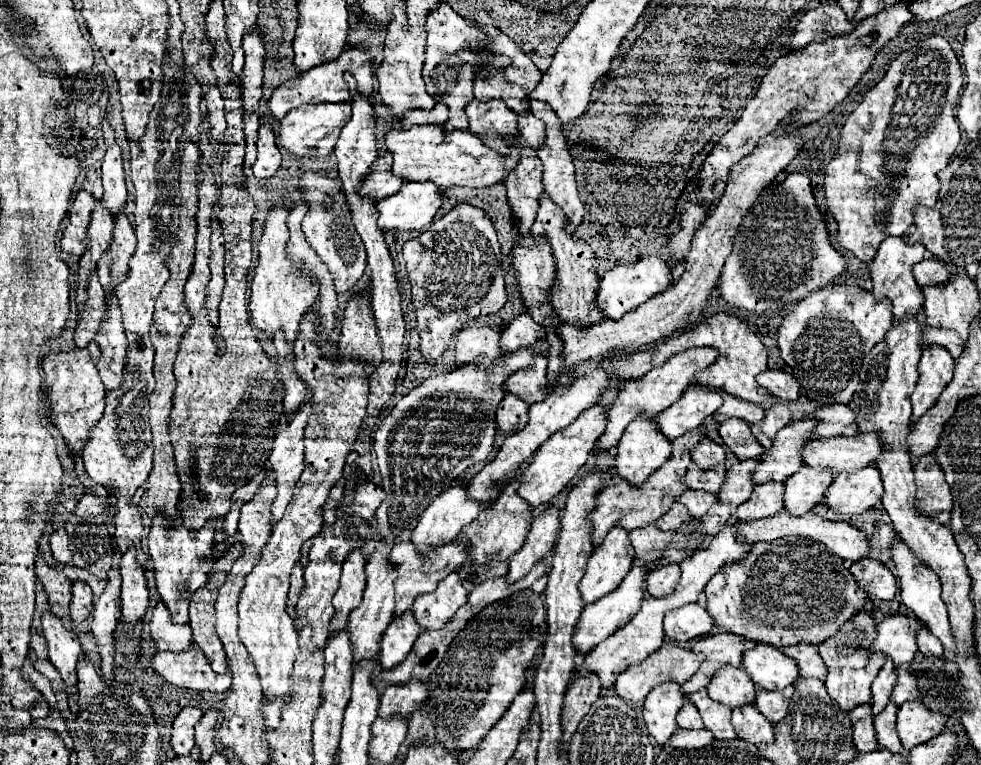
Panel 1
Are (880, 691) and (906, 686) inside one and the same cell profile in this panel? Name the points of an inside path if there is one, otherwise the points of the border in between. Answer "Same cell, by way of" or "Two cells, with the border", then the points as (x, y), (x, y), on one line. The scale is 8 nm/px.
Two cells, with the border (890, 701), (891, 693), (894, 691), (894, 688), (896, 687), (897, 667)

